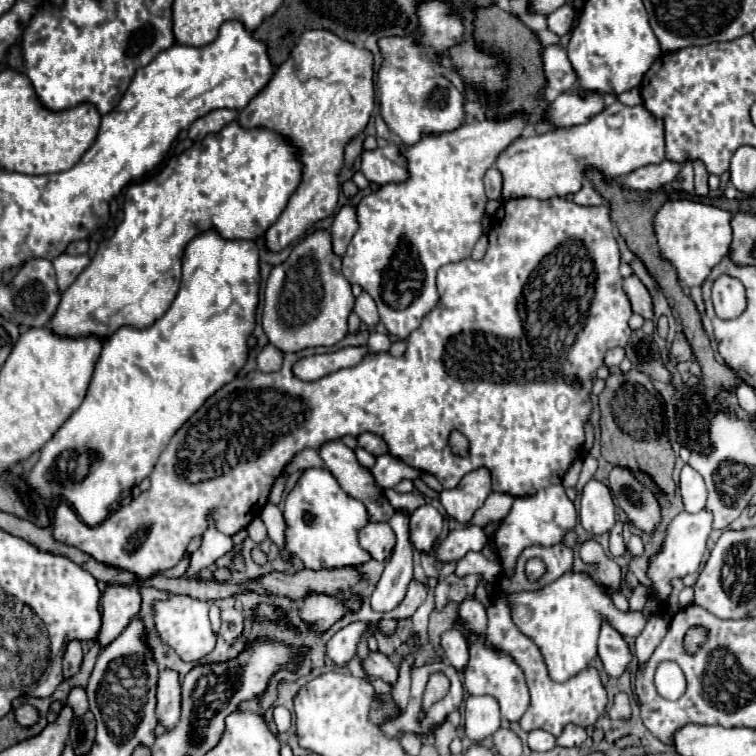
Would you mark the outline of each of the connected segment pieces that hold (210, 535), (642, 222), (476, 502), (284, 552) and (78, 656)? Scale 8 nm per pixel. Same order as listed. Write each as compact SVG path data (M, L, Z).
M209 528L203 534L201 548L191 554L191 562L189 562L189 568L185 570L183 578L197 578L203 568L209 568L217 558L227 554L231 548L233 548L233 542L229 536L217 532L215 528Z
M591 168L591 170L585 170L585 178L597 188L597 192L607 200L609 204L609 210L611 210L611 220L617 224L621 236L625 238L627 246L645 262L645 266L649 268L649 272L655 276L655 280L659 282L665 298L669 300L669 306L673 310L673 316L677 318L677 322L683 326L683 332L693 348L693 356L697 358L697 362L703 366L703 376L701 376L701 384L705 388L705 398L709 402L709 406L713 408L719 408L717 400L715 400L715 394L717 394L717 388L721 388L721 384L725 384L727 388L731 388L733 384L737 384L737 374L725 366L725 364L719 364L713 356L713 350L711 350L711 344L709 344L709 336L705 334L703 330L703 324L701 324L701 316L695 308L695 302L691 300L691 296L681 288L679 280L677 280L677 272L673 268L673 264L669 260L665 260L659 252L659 246L657 246L657 236L655 236L655 230L653 230L653 220L655 220L655 214L657 210L665 204L667 196L663 192L633 192L621 184L615 184L611 180L607 180L599 170Z
M479 468L477 472L469 472L469 476L465 476L461 484L457 484L457 488L443 490L439 500L449 518L467 524L471 522L477 508L483 506L489 494L491 494L491 476L489 472L485 472L485 468Z
M267 504L261 512L261 520L265 522L267 526L267 532L269 532L269 538L271 542L279 548L279 554L285 562L293 562L293 554L287 550L285 546L285 530L287 530L287 522L283 518L283 512L277 504Z
M71 640L67 644L67 648L65 648L65 654L63 654L63 676L71 678L79 670L81 660L83 660L81 642L79 640Z

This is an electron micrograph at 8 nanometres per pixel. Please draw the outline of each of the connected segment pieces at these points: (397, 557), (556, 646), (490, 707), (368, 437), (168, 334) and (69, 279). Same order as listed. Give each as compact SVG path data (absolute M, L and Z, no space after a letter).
M395 512L393 518L389 520L389 526L397 536L397 546L371 596L371 608L377 612L393 610L403 600L407 584L413 578L413 548L409 538L409 516L403 512Z
M567 572L543 590L509 596L509 604L513 622L539 646L555 682L569 680L597 656L597 638L603 622L609 622L623 636L637 636L647 622L641 614L617 610L605 588L587 572Z
M469 696L465 702L465 734L481 742L501 726L501 710L493 696Z
M369 432L361 434L361 436L357 438L357 444L359 444L363 450L367 450L369 454L373 454L373 456L381 456L381 454L387 454L385 442L383 442L379 436L375 436L375 434L369 434Z
M207 230L203 234L199 234L197 238L193 238L183 254L183 278L181 278L181 286L179 292L173 300L173 304L169 306L169 310L147 330L133 330L133 328L119 328L111 338L105 340L101 356L95 364L95 372L87 390L87 396L83 400L83 404L73 412L73 416L55 432L53 440L49 440L43 448L41 448L41 456L37 460L37 464L33 466L31 474L27 476L27 484L39 494L39 498L47 500L47 502L67 502L77 516L87 524L87 526L97 526L101 524L117 506L117 502L123 498L123 494L127 494L133 486L137 486L143 478L147 478L157 462L157 458L161 456L161 452L165 450L165 446L169 444L171 436L181 428L181 424L185 424L185 420L189 420L189 416L193 416L193 412L197 412L197 408L201 408L201 404L213 396L213 392L217 392L217 388L225 386L229 380L235 378L235 374L243 368L245 360L247 360L247 336L253 332L253 324L255 324L255 308L257 308L257 292L259 292L259 248L253 240L223 240L221 236L217 236L217 232Z
M61 254L61 256L57 256L57 260L53 260L53 266L57 272L59 290L65 292L69 288L69 284L73 284L73 280L89 266L89 262L91 262L91 258L87 254L81 254L81 256Z

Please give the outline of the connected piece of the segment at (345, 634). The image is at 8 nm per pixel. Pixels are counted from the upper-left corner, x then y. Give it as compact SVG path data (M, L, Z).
M353 622L353 624L341 628L325 644L327 658L331 658L339 666L345 666L351 658L355 658L355 644L357 644L357 640L359 640L359 636L363 632L367 632L367 624L365 622Z

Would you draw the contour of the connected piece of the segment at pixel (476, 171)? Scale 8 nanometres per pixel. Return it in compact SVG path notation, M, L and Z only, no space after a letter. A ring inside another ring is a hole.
M515 114L507 120L483 120L465 122L457 130L441 134L423 134L413 146L401 146L401 156L407 160L409 178L399 184L383 184L379 190L363 196L357 204L359 230L347 246L343 256L343 274L351 284L361 284L371 294L379 308L379 316L389 334L397 338L409 338L417 330L423 318L439 302L435 288L435 274L441 266L461 262L471 256L481 232L481 216L485 212L487 196L483 190L483 176L495 164L497 156L523 132L531 122L525 114Z

